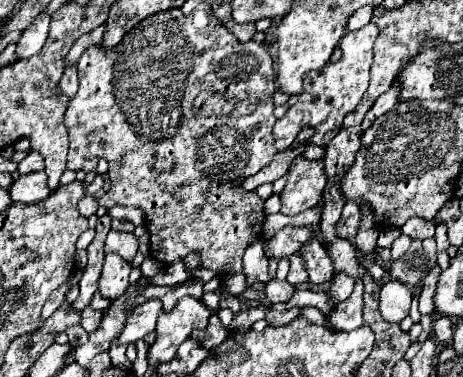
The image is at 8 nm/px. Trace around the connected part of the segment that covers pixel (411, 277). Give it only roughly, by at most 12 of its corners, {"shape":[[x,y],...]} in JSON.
{"shape":[[435,240],[411,242],[391,278],[415,288],[435,266]]}

